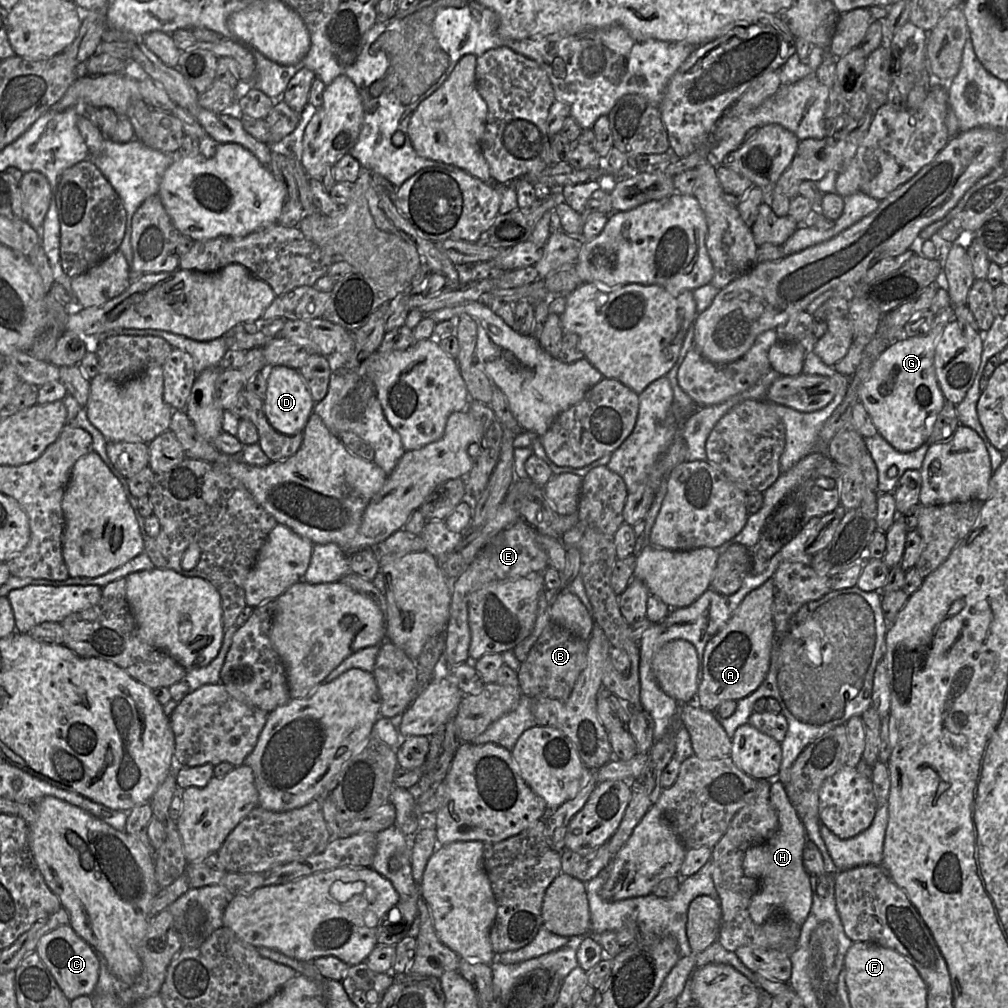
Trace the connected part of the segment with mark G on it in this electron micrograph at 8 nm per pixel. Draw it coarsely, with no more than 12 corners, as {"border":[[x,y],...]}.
{"border":[[926,335],[890,344],[857,390],[900,452],[927,442],[946,402]]}

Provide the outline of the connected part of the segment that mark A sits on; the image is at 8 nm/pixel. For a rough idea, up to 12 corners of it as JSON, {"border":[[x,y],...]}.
{"border":[[772,577],[707,643],[695,704],[715,712],[766,678]]}

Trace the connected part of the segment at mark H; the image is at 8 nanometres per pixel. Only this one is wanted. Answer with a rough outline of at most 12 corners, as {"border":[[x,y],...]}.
{"border":[[781,781],[770,801],[778,828],[749,847],[757,879],[749,915],[782,913],[802,926],[812,906],[803,865],[808,837]]}

